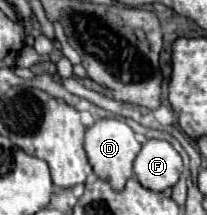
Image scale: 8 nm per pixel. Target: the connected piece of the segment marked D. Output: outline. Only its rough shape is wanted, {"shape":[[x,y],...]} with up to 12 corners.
{"shape":[[102,118],[84,148],[98,178],[122,190],[140,152],[124,120]]}

